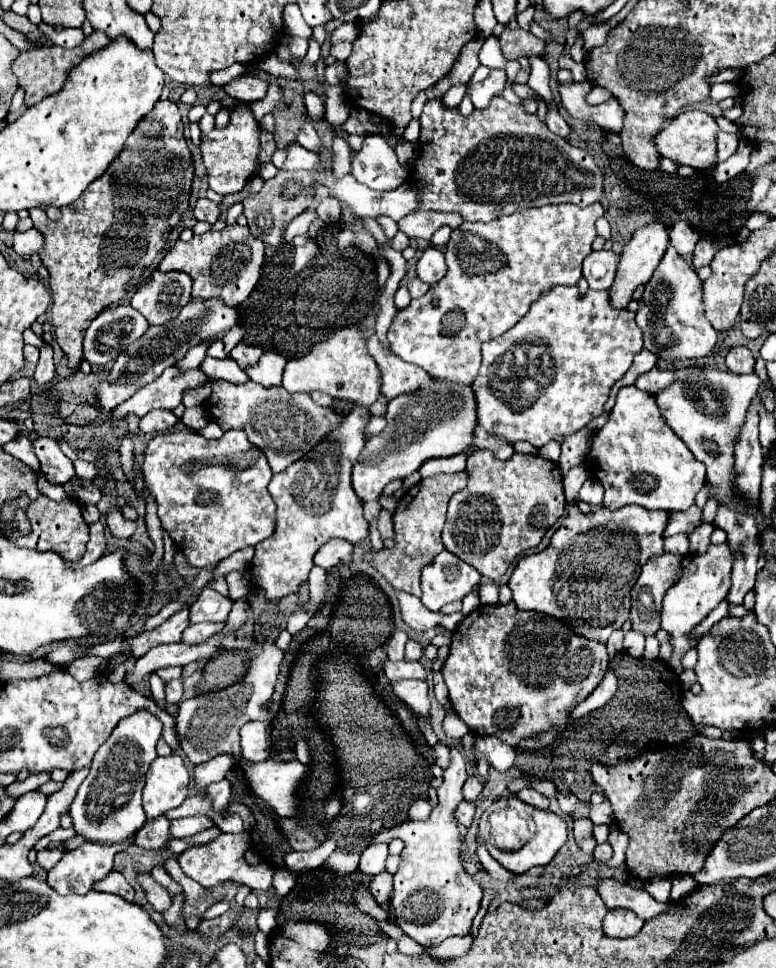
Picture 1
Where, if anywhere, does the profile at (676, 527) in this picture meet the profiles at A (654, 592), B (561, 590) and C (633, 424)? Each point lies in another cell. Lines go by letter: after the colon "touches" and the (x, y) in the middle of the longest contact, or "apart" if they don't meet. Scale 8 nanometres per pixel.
A: apart
B: touches (667, 524)
C: touches (682, 510)

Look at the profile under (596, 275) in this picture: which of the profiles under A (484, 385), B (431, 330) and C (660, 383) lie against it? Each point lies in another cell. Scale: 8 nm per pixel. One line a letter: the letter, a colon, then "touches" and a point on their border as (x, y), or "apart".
A: touches (599, 289)
B: touches (583, 261)
C: apart

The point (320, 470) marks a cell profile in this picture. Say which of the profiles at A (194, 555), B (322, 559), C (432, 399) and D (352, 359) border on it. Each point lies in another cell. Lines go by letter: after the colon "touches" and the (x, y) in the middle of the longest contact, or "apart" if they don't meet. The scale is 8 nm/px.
A: touches (274, 512)
B: touches (327, 541)
C: touches (351, 483)
D: touches (361, 406)

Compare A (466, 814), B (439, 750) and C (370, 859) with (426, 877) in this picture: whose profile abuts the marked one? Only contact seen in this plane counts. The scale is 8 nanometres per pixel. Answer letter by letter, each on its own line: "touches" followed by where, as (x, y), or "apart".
A: touches (455, 817)
B: touches (448, 758)
C: touches (379, 842)

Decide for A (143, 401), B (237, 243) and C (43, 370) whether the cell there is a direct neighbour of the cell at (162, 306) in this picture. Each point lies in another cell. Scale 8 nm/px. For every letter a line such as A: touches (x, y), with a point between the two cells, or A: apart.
A: apart
B: touches (183, 272)
C: apart

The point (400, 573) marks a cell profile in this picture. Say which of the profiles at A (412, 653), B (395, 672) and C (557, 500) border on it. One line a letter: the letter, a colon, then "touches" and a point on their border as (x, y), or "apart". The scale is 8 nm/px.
A: apart
B: apart
C: touches (448, 506)

